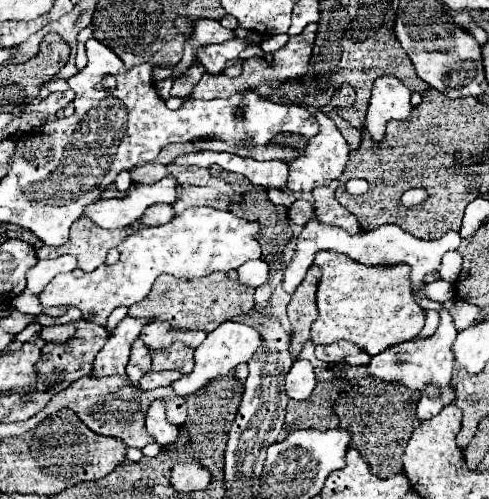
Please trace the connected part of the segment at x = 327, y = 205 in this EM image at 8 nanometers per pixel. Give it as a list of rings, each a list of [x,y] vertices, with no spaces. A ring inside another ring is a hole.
[[[331,181],[331,185],[327,187],[315,187],[311,193],[313,193],[313,199],[315,199],[315,215],[317,215],[317,221],[321,223],[327,223],[327,225],[335,225],[335,227],[341,227],[345,229],[347,233],[355,235],[355,233],[361,233],[361,225],[359,221],[355,219],[353,213],[349,213],[345,207],[339,205],[339,201],[335,199],[335,189],[337,189],[337,183],[339,181]]]

